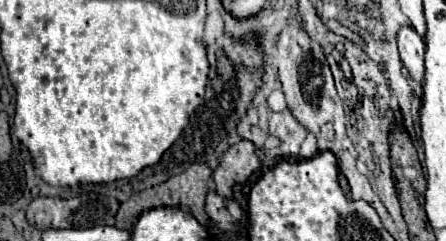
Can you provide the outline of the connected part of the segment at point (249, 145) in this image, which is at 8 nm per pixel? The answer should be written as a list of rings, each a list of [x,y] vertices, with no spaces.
[[[241,140],[235,146],[231,146],[219,168],[213,172],[215,190],[221,198],[231,200],[235,194],[237,184],[245,184],[253,172],[257,172],[263,166],[261,158],[255,154],[255,144],[249,140]]]

